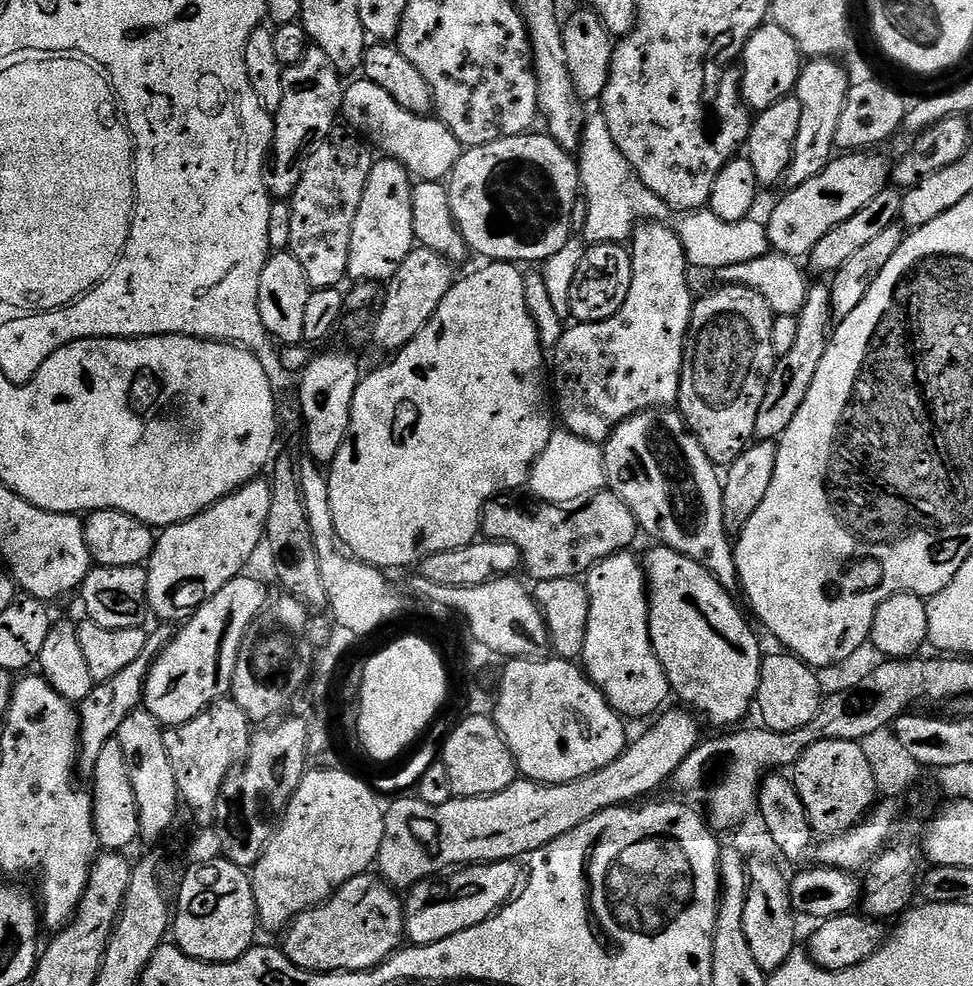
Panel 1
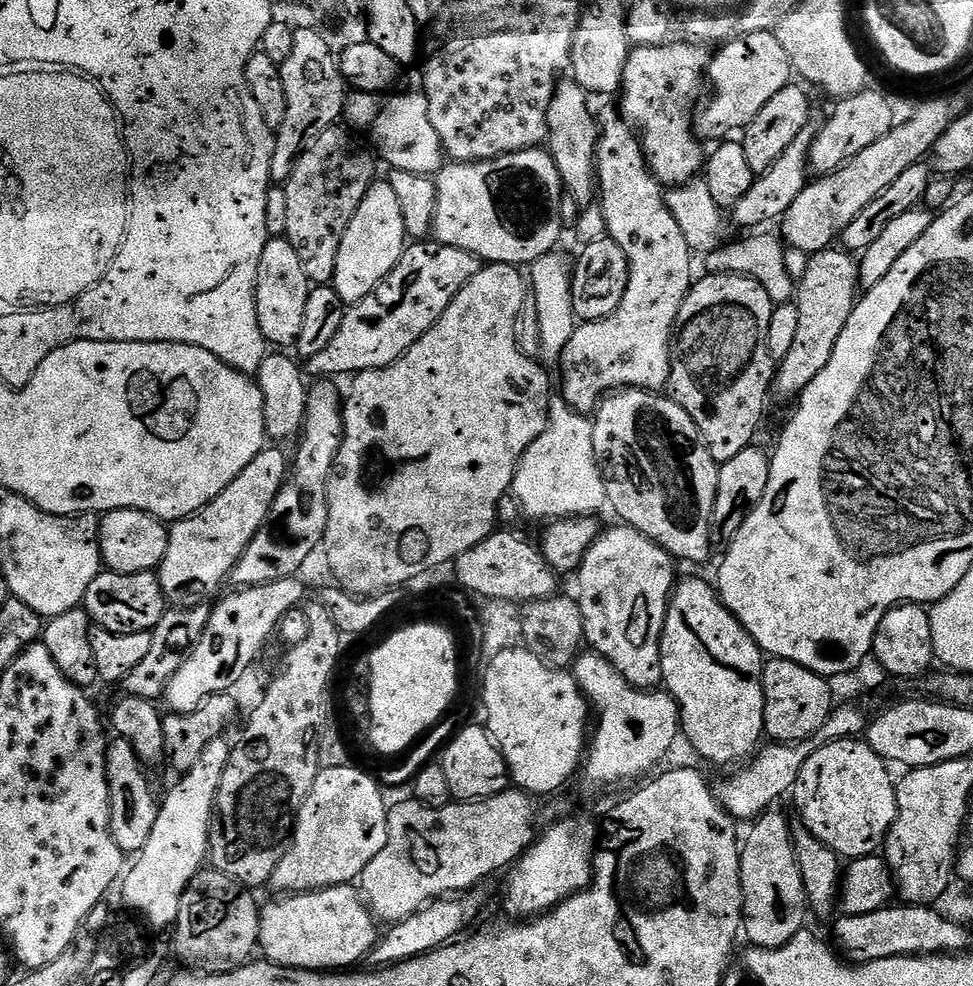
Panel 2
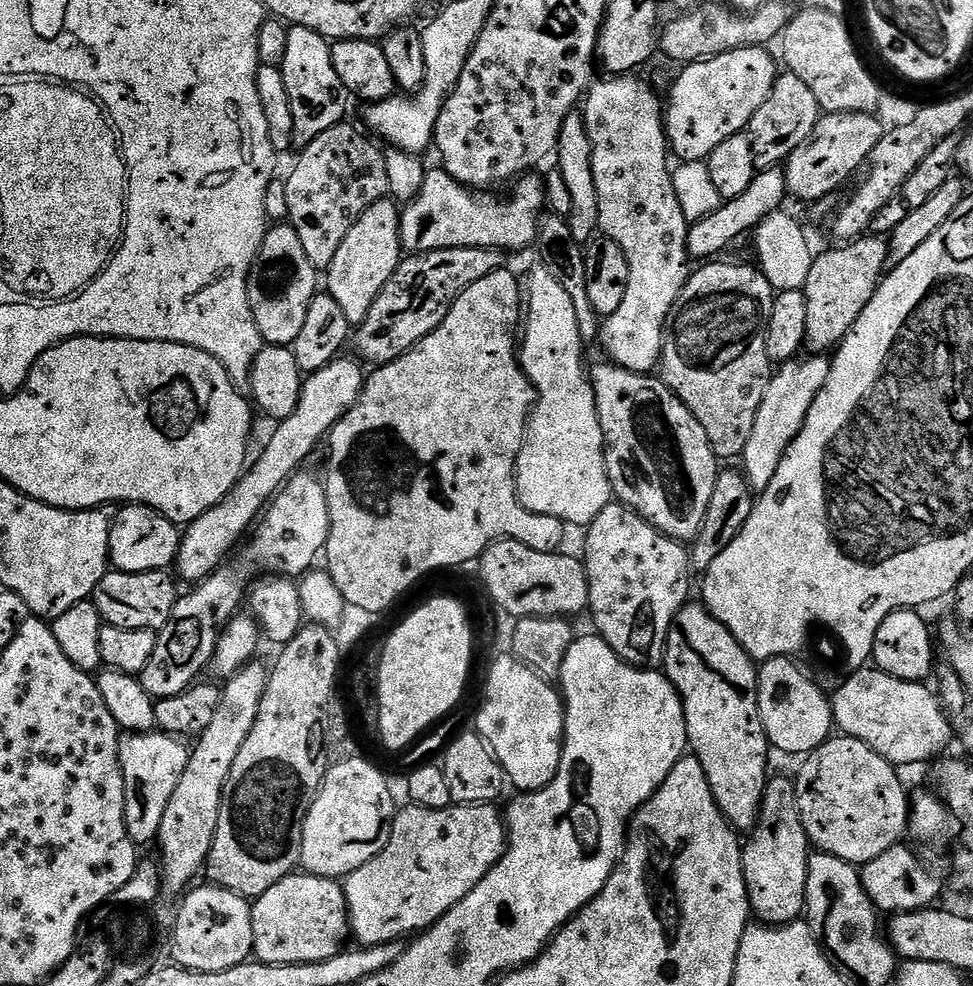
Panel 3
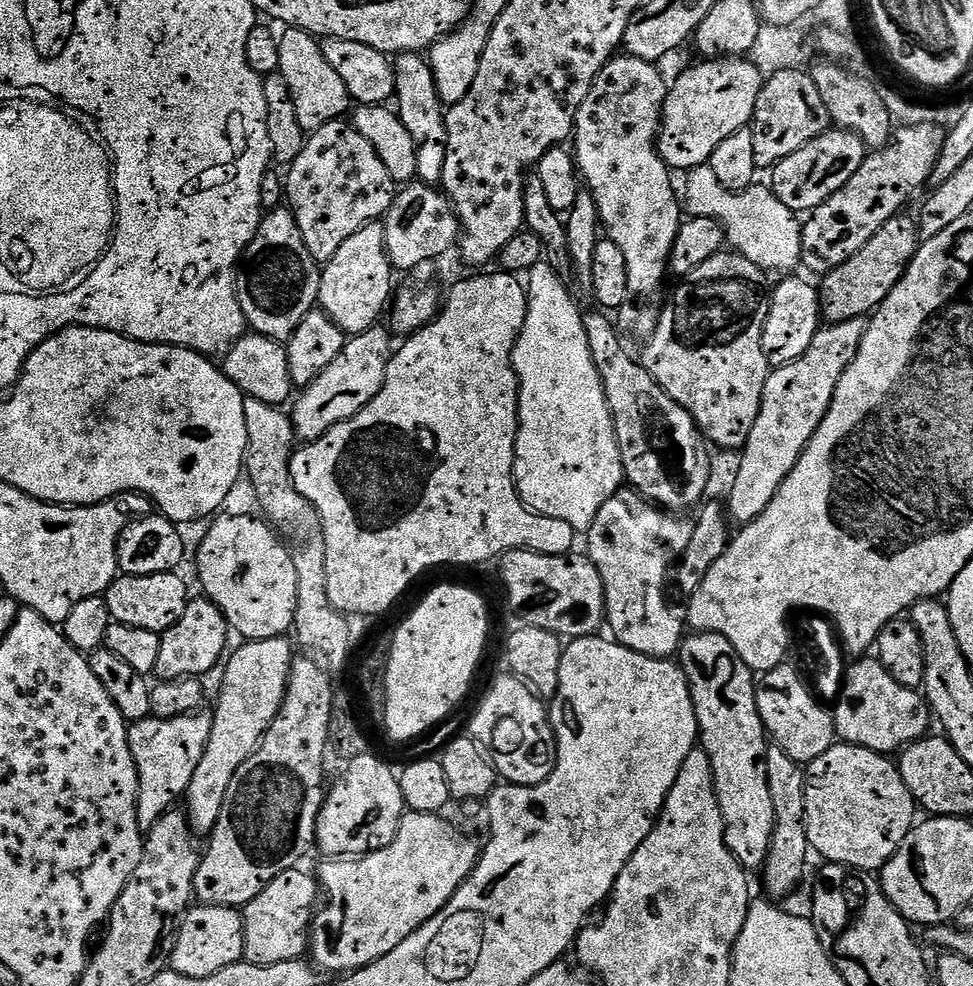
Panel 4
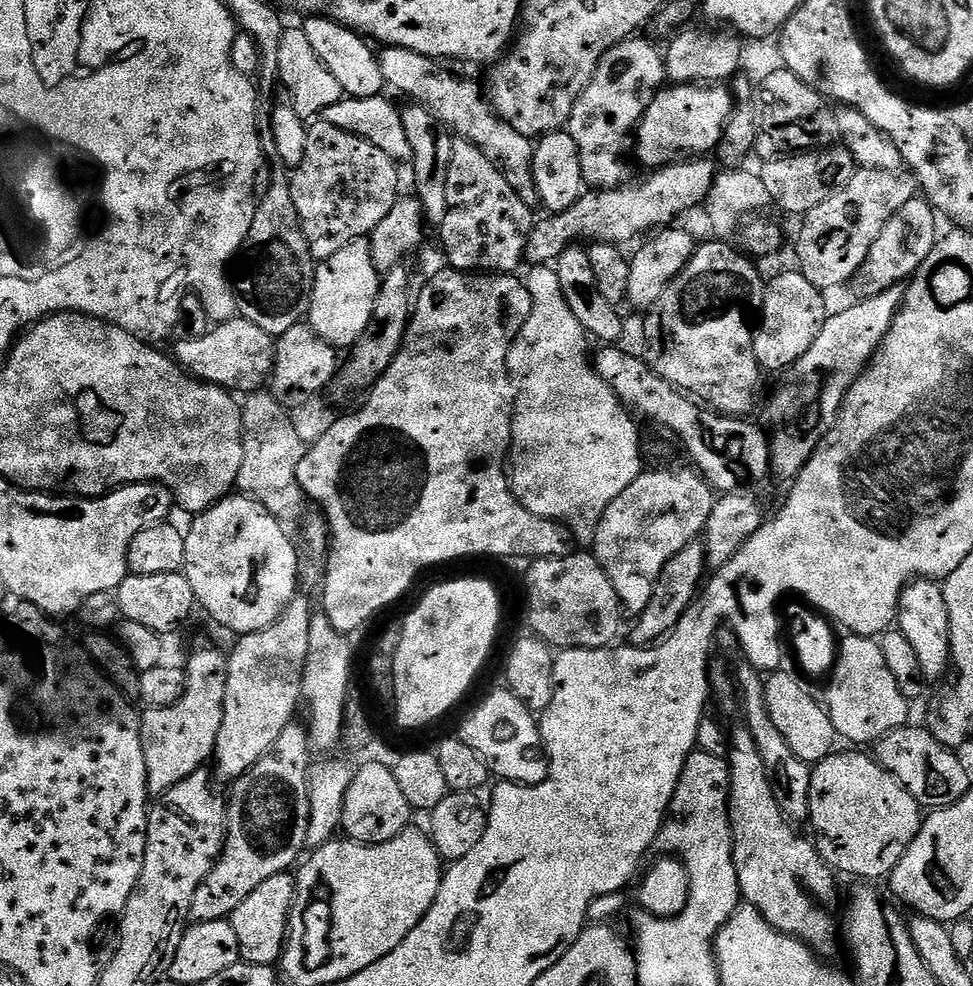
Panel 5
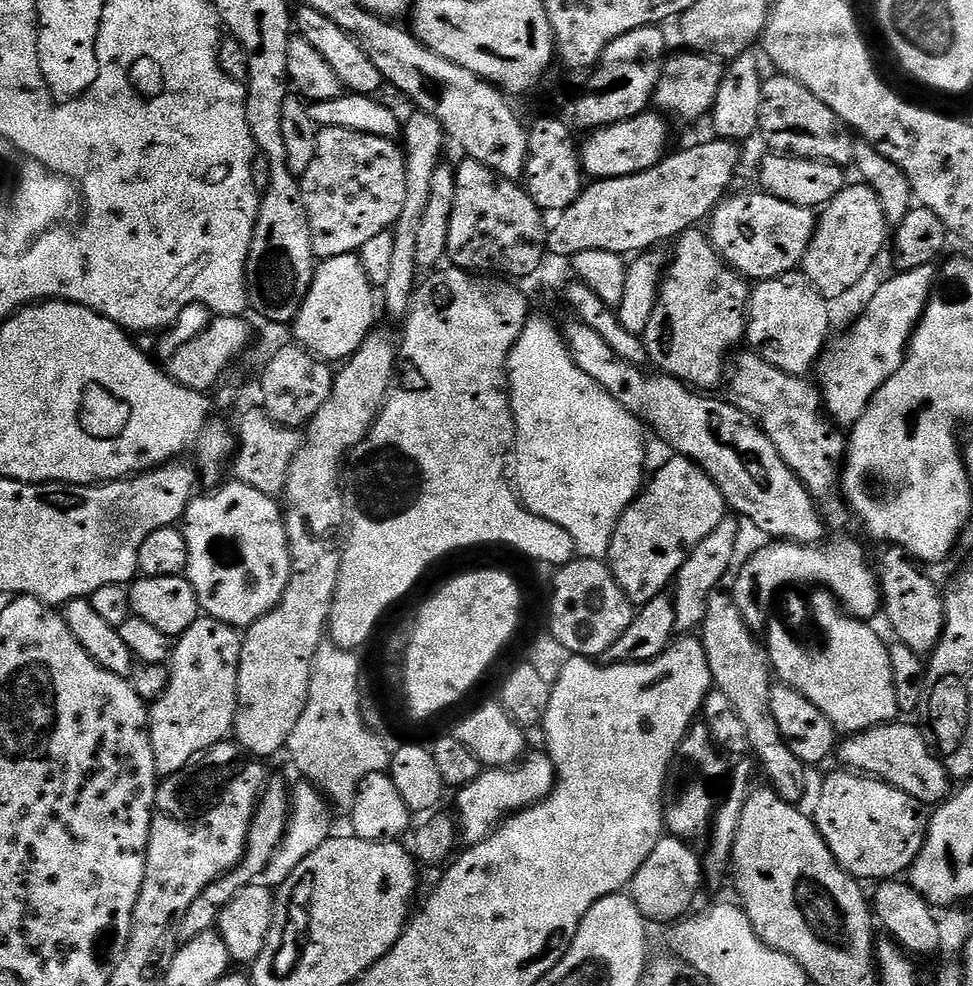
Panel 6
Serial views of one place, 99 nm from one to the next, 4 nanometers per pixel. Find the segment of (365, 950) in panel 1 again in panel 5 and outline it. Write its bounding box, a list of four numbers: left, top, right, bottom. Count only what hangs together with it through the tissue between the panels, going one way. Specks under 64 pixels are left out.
[230,872,294,964]

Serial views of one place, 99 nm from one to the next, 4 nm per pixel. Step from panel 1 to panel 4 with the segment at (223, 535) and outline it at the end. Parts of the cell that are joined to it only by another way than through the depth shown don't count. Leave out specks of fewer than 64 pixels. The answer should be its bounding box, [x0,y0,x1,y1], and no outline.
[290,326,393,441]

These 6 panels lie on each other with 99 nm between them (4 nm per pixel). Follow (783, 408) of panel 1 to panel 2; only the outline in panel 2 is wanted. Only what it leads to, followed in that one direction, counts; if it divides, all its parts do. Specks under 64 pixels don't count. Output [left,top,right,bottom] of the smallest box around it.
[770,246,861,401]

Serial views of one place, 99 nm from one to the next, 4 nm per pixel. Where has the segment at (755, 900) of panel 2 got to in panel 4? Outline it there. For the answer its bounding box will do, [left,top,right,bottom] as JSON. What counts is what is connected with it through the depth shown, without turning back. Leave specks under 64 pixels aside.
[762,747,810,897]

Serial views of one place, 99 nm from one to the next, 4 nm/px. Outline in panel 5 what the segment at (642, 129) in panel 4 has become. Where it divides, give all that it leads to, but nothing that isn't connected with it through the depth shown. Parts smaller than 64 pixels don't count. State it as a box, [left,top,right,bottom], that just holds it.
[566,38,665,189]

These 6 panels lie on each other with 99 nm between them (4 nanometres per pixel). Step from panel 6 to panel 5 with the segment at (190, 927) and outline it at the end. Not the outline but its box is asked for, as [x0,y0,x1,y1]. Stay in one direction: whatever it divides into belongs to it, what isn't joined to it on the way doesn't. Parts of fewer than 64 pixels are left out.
[191,722,314,923]

